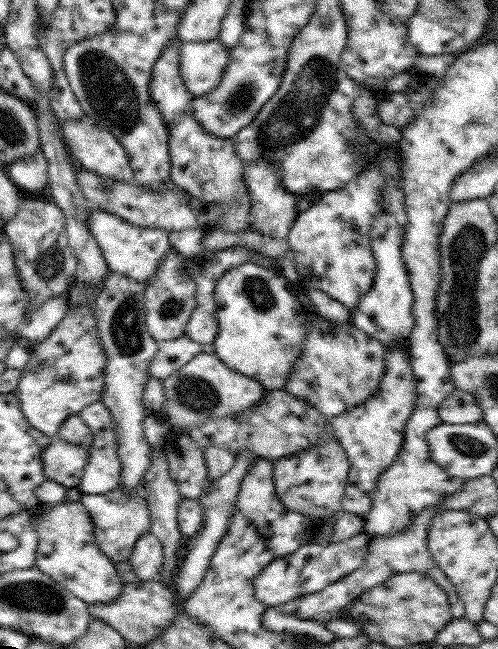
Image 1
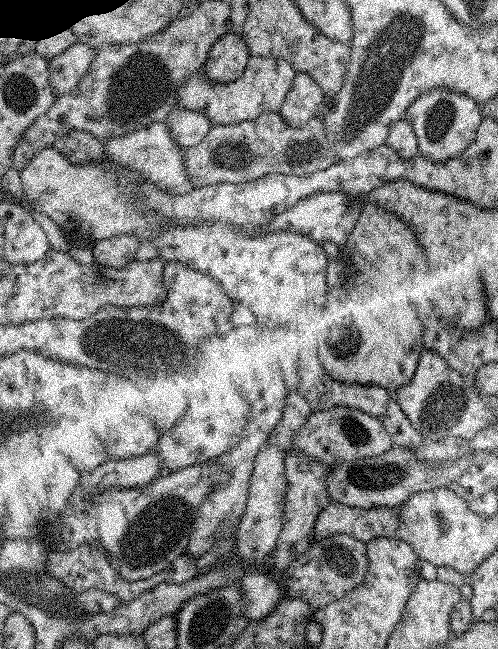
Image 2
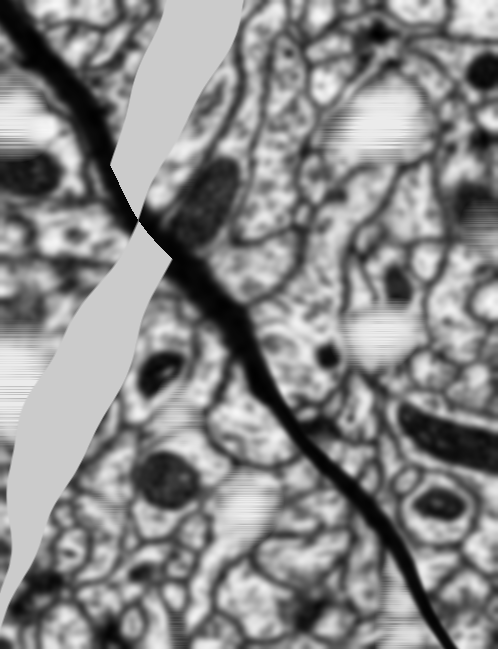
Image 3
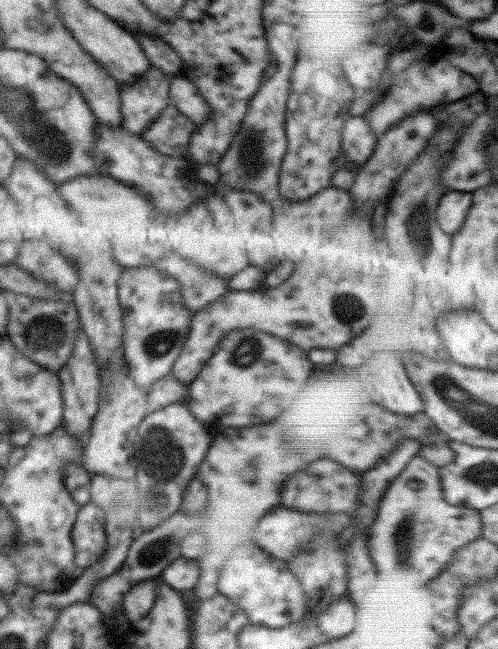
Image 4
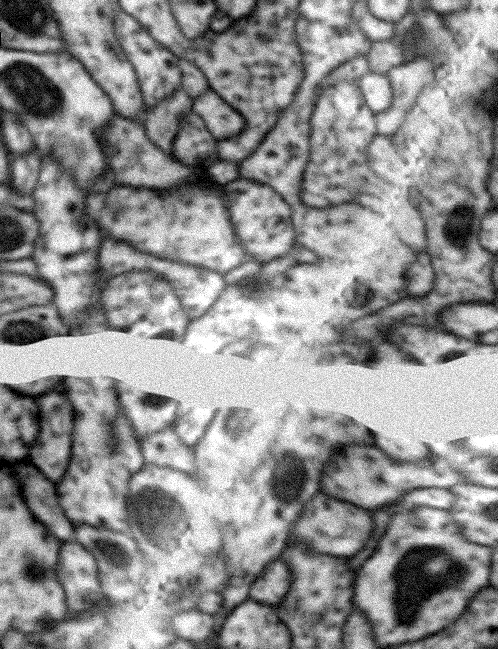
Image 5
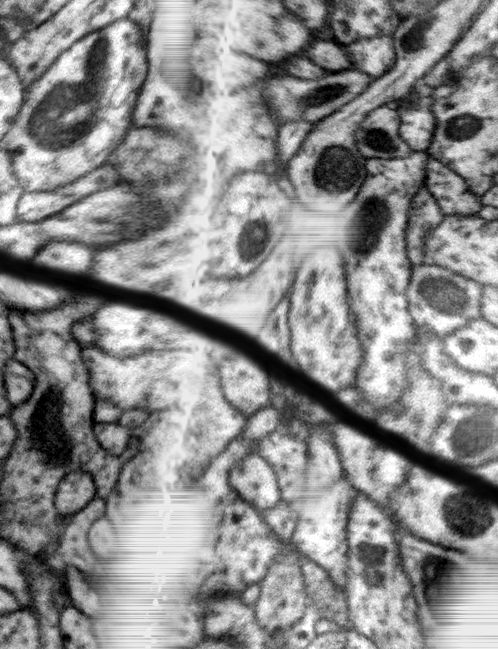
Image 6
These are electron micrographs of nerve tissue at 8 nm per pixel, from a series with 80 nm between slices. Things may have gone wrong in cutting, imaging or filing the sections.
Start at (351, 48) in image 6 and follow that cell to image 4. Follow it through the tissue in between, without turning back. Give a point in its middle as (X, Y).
(139, 602)

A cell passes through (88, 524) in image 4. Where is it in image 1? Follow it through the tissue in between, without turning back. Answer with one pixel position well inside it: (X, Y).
(63, 462)

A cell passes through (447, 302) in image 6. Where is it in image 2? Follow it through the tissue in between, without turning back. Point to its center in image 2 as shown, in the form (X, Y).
(334, 564)

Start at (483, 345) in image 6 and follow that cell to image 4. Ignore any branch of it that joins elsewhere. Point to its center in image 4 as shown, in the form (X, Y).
(37, 256)

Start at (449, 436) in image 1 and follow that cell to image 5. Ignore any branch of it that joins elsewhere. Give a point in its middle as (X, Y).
(494, 517)

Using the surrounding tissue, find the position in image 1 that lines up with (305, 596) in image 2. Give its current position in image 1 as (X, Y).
(25, 219)

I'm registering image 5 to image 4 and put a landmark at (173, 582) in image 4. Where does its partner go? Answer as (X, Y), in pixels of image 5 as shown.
(180, 631)

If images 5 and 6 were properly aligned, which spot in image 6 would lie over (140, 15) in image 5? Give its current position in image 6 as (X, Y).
(335, 589)

